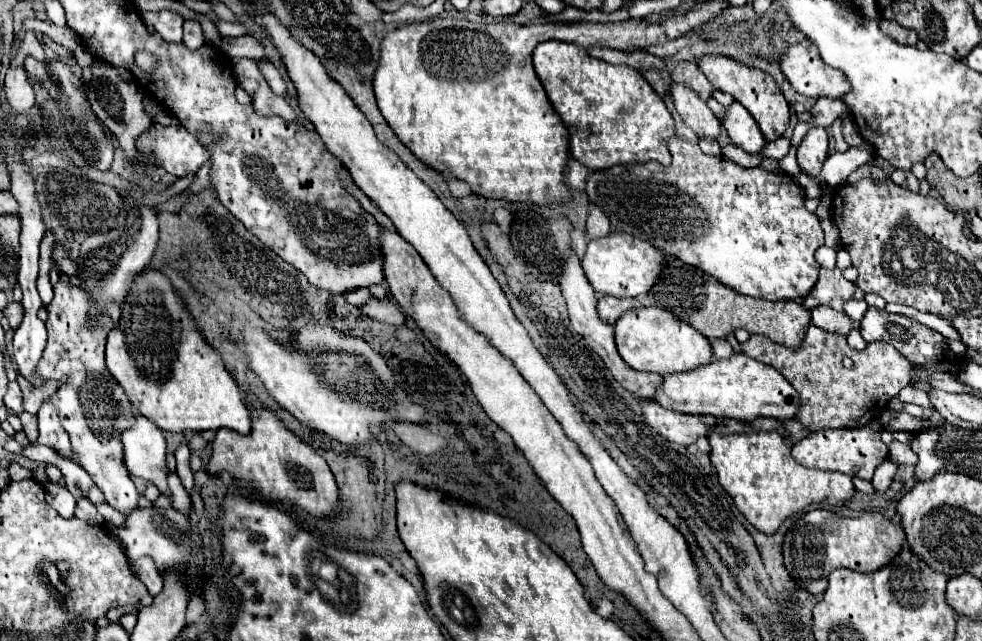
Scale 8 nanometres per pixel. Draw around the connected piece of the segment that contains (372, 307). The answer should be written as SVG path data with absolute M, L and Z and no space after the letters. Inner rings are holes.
M369 298L369 300L361 306L361 312L363 312L365 316L377 320L377 322L397 324L397 326L405 324L405 316L401 314L399 306L393 304L391 300L387 300L387 298L383 298L383 300L379 300L379 298Z

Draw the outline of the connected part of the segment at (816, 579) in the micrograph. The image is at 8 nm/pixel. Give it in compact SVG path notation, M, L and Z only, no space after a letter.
M811 510L803 514L785 534L783 560L791 578L803 590L823 594L827 588L827 574L835 568L849 568L865 574L877 572L897 558L903 544L903 528L879 512L863 512L857 518L845 518L831 510Z

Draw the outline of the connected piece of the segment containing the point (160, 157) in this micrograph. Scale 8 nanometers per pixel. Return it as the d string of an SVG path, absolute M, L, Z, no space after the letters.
M153 124L137 138L135 146L141 154L153 156L159 168L177 178L199 168L193 168L193 164L205 164L211 158L205 144L197 142L197 138L185 126Z

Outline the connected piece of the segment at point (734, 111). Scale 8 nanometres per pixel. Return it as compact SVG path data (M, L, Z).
M739 102L725 108L721 124L725 126L731 142L749 154L757 154L767 144L753 116Z

